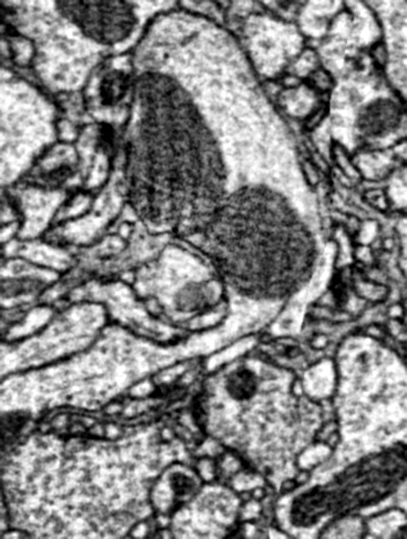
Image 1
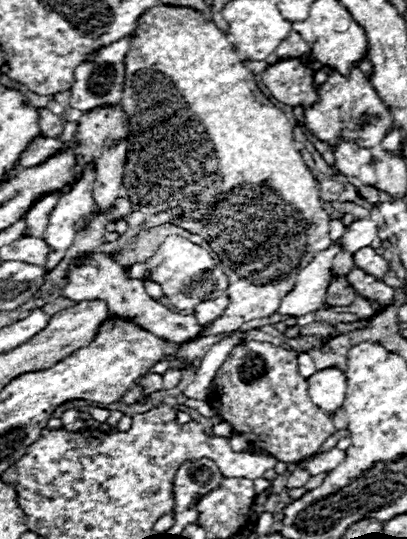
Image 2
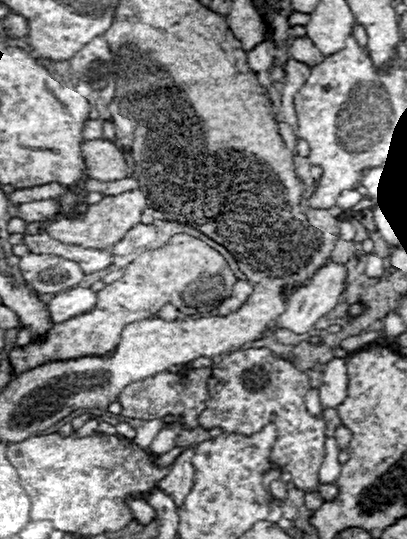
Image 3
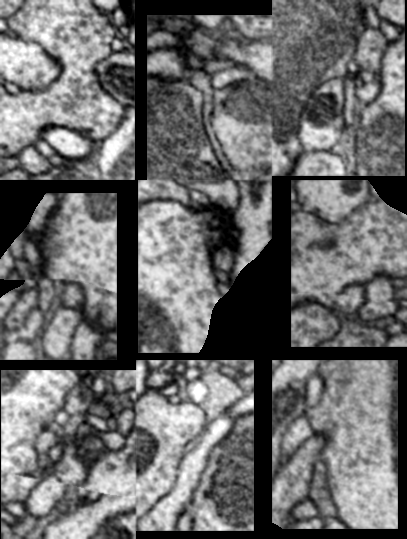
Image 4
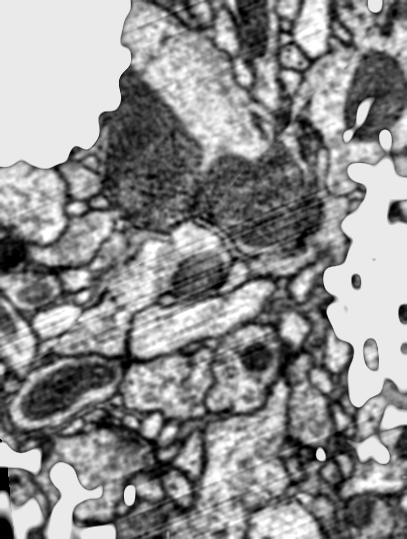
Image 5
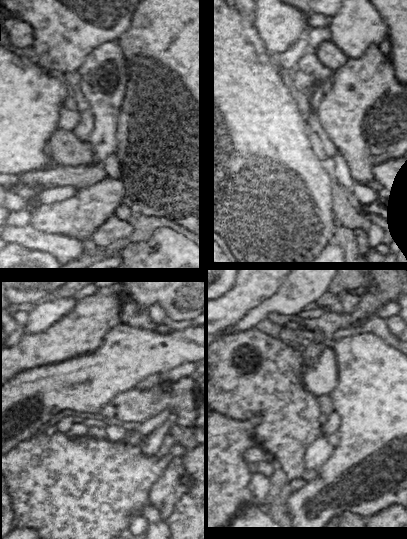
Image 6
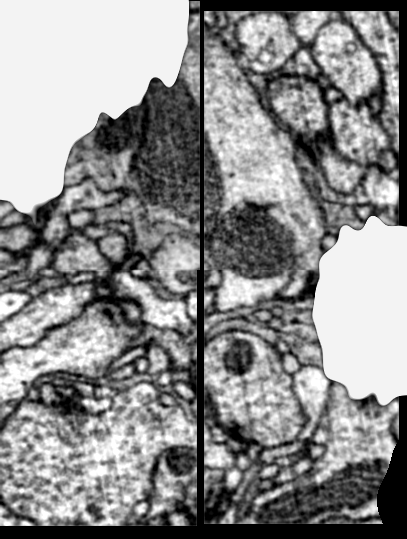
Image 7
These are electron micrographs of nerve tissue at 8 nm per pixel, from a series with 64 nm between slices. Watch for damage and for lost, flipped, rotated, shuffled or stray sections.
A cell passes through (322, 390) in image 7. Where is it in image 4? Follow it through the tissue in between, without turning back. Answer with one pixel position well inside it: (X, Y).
(43, 498)

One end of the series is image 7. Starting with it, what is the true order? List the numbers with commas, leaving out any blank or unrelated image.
7, 2, 1, 6, 3, 5, 4

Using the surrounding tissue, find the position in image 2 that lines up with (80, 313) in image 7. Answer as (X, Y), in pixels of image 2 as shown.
(92, 336)

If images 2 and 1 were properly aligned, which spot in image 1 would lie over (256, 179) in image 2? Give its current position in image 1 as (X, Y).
(262, 196)

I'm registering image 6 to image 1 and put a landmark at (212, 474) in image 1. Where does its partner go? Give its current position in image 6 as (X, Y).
(217, 449)

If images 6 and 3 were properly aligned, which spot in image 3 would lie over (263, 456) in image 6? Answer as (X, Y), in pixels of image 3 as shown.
(274, 474)

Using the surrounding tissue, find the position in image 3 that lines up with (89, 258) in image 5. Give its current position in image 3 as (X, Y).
(117, 244)

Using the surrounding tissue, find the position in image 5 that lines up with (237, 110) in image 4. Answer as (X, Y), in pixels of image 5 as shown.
(205, 259)

